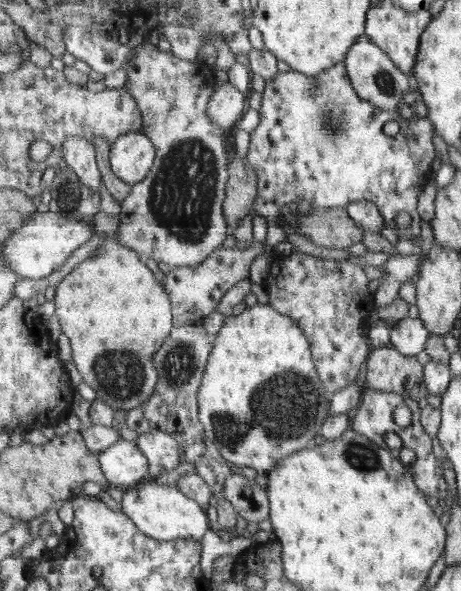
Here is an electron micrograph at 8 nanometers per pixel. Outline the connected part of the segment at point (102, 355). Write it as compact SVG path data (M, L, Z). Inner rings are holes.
M106 235L93 255L78 264L55 288L55 313L61 331L70 337L74 355L83 379L97 391L97 397L115 411L130 411L150 401L157 391L160 372L154 355L173 331L173 302L164 285L156 279L152 269L144 263L136 250L120 244L115 236Z

